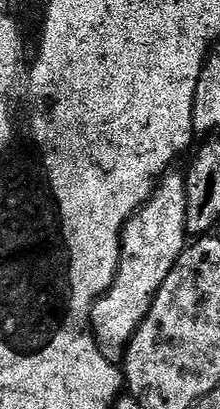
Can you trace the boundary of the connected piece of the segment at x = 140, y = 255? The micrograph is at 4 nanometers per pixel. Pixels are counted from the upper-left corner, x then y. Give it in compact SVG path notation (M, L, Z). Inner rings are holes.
M168 171L159 178L151 198L125 223L117 275L91 306L91 333L101 355L114 365L122 366L125 351L137 327L141 327L145 315L149 315L149 307L153 307L161 283L169 279L169 271L173 271L177 259L189 244L185 215L187 178L182 172L175 172Z

